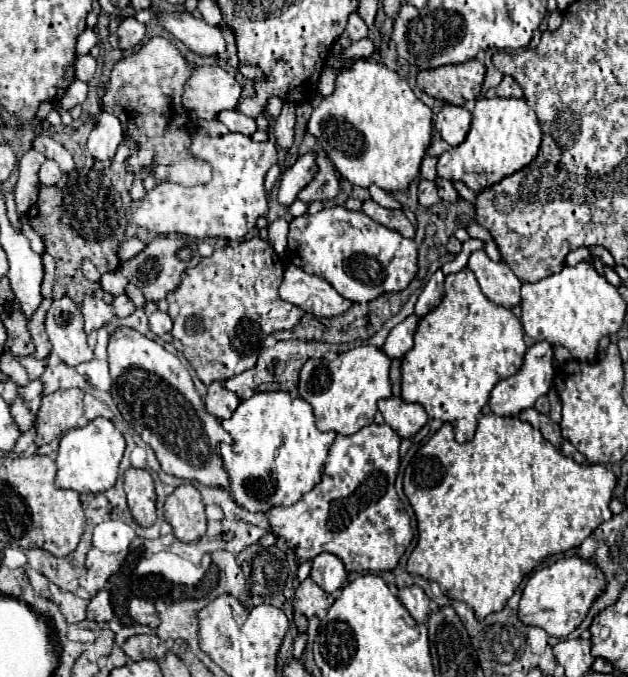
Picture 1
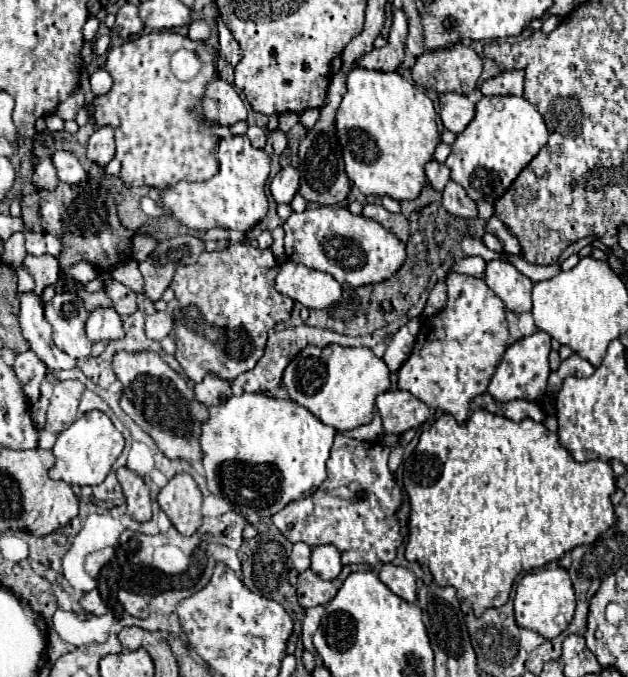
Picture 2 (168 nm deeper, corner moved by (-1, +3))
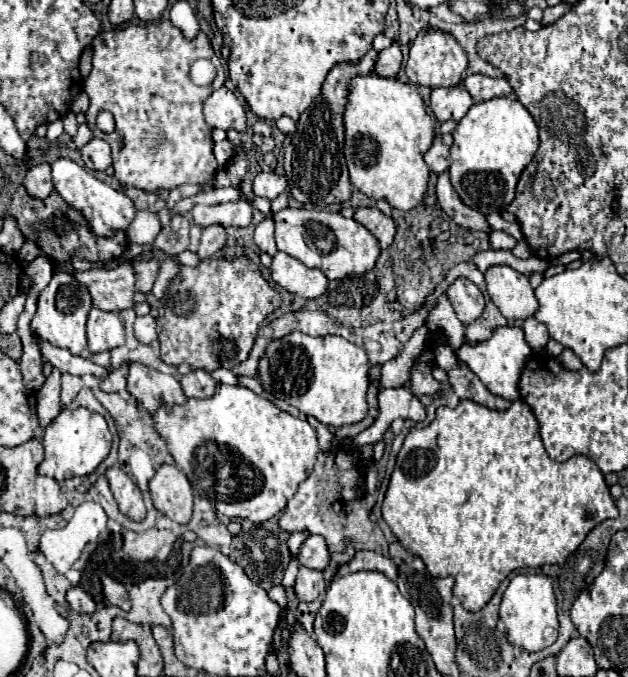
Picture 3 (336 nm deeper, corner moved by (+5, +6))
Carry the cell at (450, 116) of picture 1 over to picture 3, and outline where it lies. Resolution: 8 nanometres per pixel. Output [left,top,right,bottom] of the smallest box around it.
[430,84,474,122]

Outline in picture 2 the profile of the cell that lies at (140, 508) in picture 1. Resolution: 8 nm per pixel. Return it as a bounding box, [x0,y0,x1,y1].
[116,467,152,521]

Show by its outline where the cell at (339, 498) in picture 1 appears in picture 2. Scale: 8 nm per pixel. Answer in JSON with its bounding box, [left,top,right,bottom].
[272,433,402,567]

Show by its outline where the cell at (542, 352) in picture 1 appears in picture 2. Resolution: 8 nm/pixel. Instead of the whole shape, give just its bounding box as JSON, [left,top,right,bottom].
[488,331,550,401]

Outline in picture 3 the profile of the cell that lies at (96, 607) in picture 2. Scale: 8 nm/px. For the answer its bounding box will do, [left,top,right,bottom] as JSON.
[66,586,96,614]

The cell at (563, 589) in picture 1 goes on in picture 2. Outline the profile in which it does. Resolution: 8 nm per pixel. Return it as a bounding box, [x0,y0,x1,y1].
[514,565,576,639]

